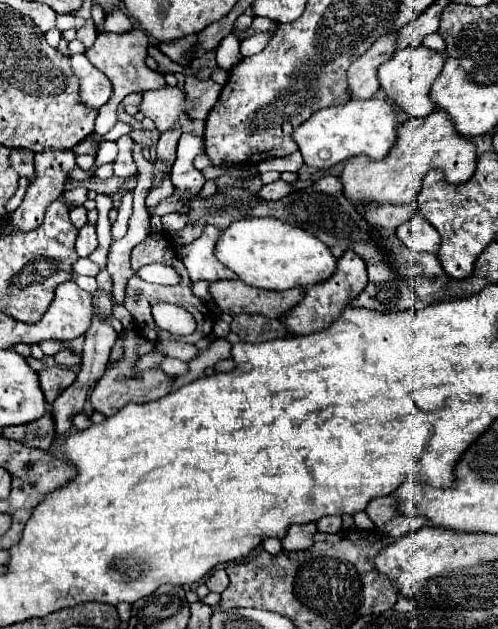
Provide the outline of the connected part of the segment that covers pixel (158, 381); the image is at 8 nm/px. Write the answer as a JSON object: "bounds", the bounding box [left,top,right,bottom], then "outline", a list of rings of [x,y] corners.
{"bounds":[89,331,175,417],"outline":[[[125,331],[121,333],[121,341],[123,341],[123,357],[111,365],[107,365],[107,371],[103,373],[103,377],[95,383],[93,387],[93,393],[89,395],[91,399],[91,405],[95,411],[103,413],[105,417],[111,417],[115,415],[125,403],[133,401],[133,403],[145,403],[145,401],[153,401],[153,399],[159,399],[163,395],[167,395],[173,387],[173,381],[175,377],[173,375],[167,375],[163,369],[155,367],[155,369],[145,369],[145,371],[139,371],[139,373],[133,373],[137,371],[137,361],[139,361],[139,353],[137,353],[137,345],[139,341],[143,341],[143,337],[137,333],[137,331]]]}

